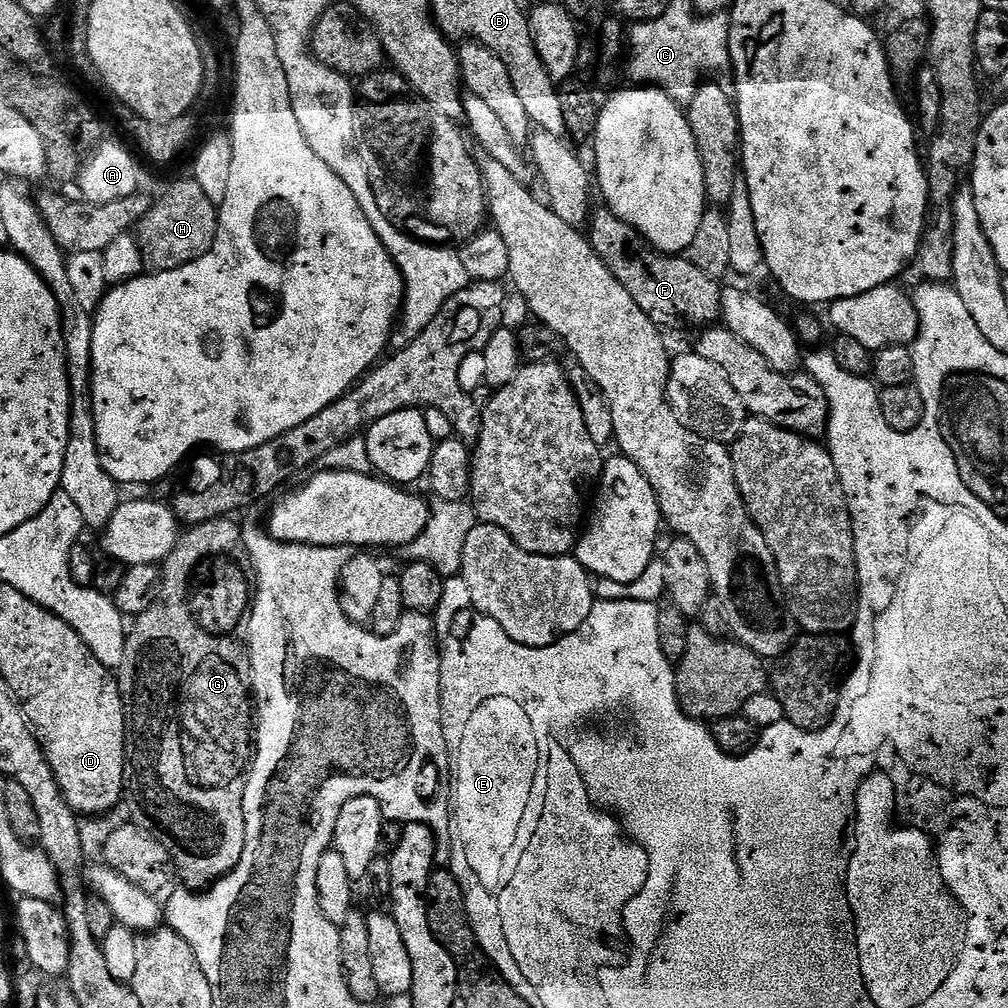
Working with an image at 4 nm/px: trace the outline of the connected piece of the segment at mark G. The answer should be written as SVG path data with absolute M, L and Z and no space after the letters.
M219 518L215 520L208 520L204 524L194 524L191 525L181 535L180 539L177 540L176 545L174 546L172 553L168 555L167 558L162 562L162 575L160 577L160 582L158 585L158 595L153 599L152 603L149 604L145 612L139 613L136 616L136 625L134 630L130 633L127 633L125 642L124 642L124 657L120 663L118 669L118 679L120 681L120 693L122 694L122 702L124 703L124 724L125 724L125 736L124 736L124 778L126 781L126 800L129 800L132 803L132 816L131 819L135 823L141 826L151 826L157 833L163 834L173 845L177 844L186 855L180 860L180 876L185 885L192 890L204 890L209 886L216 883L216 881L221 880L224 876L224 873L233 867L234 864L237 864L241 858L242 850L244 849L244 843L246 842L246 822L244 821L244 782L248 774L248 769L254 755L254 704L250 699L250 677L252 675L252 663L248 661L246 655L246 644L243 639L240 640L236 637L236 631L241 631L242 625L245 623L246 617L250 612L250 601L254 596L254 588L250 583L250 572L246 565L249 563L248 553L244 547L244 537L242 535L242 528L239 528L238 525L232 521L232 518Z

